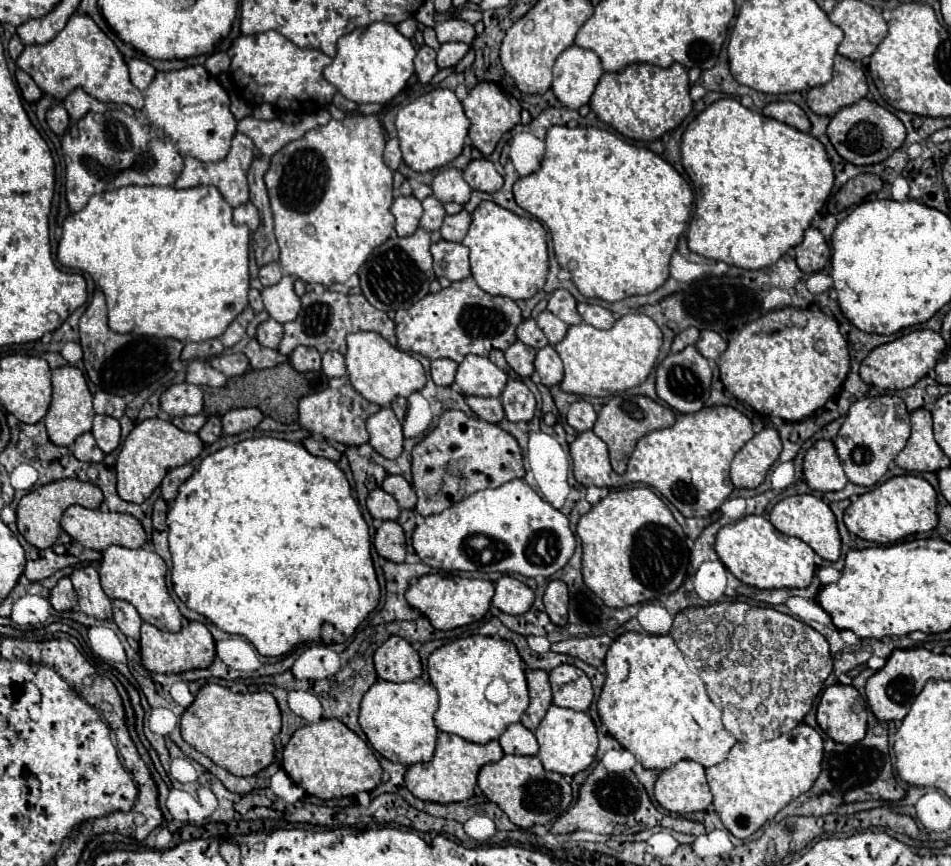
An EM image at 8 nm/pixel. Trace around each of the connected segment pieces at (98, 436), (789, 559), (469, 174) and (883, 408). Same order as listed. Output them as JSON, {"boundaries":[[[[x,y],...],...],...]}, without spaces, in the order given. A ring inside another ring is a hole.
{"boundaries":[[[[96,415],[92,435],[104,453],[112,453],[120,445],[120,423],[108,415]]],[[[748,515],[732,525],[724,525],[716,535],[716,553],[736,579],[758,589],[804,589],[816,571],[814,549],[798,537],[780,533],[762,515]]],[[[474,159],[464,169],[464,179],[472,189],[494,193],[504,185],[502,175],[496,171],[494,163],[490,159]]],[[[882,395],[882,397],[864,397],[850,405],[846,421],[842,423],[834,447],[842,461],[848,481],[854,485],[872,487],[876,485],[882,475],[888,471],[888,465],[894,457],[904,449],[910,437],[910,417],[906,411],[906,403],[896,395]]]]}

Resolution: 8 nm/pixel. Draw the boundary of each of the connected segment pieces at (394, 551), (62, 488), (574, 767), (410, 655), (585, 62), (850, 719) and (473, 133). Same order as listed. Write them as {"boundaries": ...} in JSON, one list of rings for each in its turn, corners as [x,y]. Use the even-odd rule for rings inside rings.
{"boundaries":[[[[384,521],[374,537],[376,551],[394,563],[402,563],[406,557],[406,537],[396,521]]],[[[78,479],[54,481],[54,483],[48,483],[48,485],[42,485],[36,491],[26,493],[20,499],[16,508],[17,528],[30,545],[34,545],[38,549],[48,549],[58,539],[61,532],[62,513],[70,505],[82,505],[82,507],[88,507],[88,509],[98,509],[100,503],[102,503],[102,491],[94,483],[84,483],[84,481],[78,481]]],[[[550,705],[550,709],[546,711],[542,723],[536,729],[536,739],[540,745],[538,757],[544,769],[570,777],[584,771],[594,761],[599,743],[596,726],[588,713],[564,709],[558,705]]],[[[392,635],[384,645],[380,645],[374,653],[376,673],[384,681],[414,681],[422,675],[420,655],[412,649],[408,641],[398,635]]],[[[578,45],[568,47],[553,66],[551,90],[568,109],[580,109],[590,101],[600,79],[602,65],[594,51]]],[[[830,685],[818,703],[818,725],[836,743],[852,745],[866,735],[866,703],[852,685]]],[[[480,81],[470,95],[464,99],[464,111],[466,117],[470,119],[470,141],[472,145],[482,153],[482,155],[490,155],[496,147],[496,143],[500,141],[500,137],[510,131],[514,125],[520,123],[520,103],[514,97],[508,97],[506,93],[502,93],[502,89],[492,83],[492,81]]]]}

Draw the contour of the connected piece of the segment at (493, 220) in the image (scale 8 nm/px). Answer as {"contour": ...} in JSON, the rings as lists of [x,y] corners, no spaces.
{"contour":[[[482,201],[472,213],[470,229],[462,241],[470,249],[472,277],[488,295],[530,299],[546,283],[548,275],[548,235],[534,217],[520,217],[492,201]]]}

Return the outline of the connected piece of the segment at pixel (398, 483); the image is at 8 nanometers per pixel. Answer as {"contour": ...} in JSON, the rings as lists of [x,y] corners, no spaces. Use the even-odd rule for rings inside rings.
{"contour":[[[386,475],[384,483],[382,483],[382,489],[386,493],[390,493],[398,501],[398,505],[402,509],[414,509],[416,507],[416,493],[414,493],[412,485],[404,477],[400,477],[400,475]]]}

